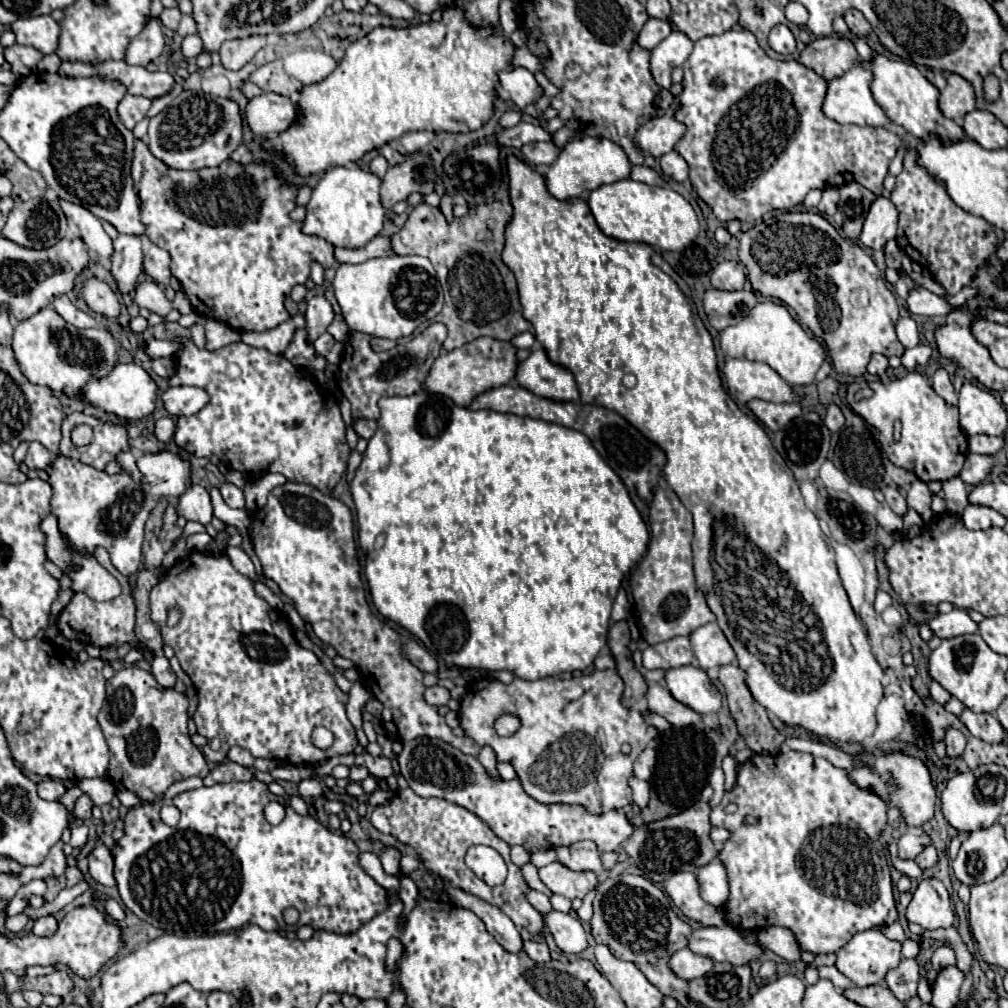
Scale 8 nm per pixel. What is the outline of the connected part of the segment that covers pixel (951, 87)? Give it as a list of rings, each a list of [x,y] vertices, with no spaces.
[[[950,74],[948,84],[940,94],[942,114],[960,124],[960,120],[964,120],[964,116],[974,108],[976,108],[976,96],[972,84],[968,84],[968,80],[964,80],[962,76]]]

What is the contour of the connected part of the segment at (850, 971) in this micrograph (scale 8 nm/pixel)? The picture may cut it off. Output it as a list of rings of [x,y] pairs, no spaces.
[[[878,928],[856,932],[856,936],[852,936],[852,940],[836,952],[836,956],[838,956],[836,968],[846,978],[850,978],[858,987],[866,987],[870,986],[870,984],[882,984],[886,972],[892,970],[892,968],[896,968],[900,964],[900,958],[902,958],[900,948],[902,948],[900,942],[886,938],[882,934],[882,930],[878,930]]]

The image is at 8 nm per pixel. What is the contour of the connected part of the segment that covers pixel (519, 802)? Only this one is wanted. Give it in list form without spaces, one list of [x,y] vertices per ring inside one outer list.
[[[414,738],[404,742],[404,750],[398,756],[398,766],[400,774],[418,796],[444,798],[474,812],[492,828],[498,838],[510,846],[520,844],[530,854],[568,846],[580,840],[592,840],[596,842],[598,852],[610,852],[620,848],[632,834],[632,824],[624,812],[610,810],[604,814],[590,814],[584,806],[540,804],[524,792],[518,778],[492,778],[478,758],[466,756],[458,748],[436,738]]]

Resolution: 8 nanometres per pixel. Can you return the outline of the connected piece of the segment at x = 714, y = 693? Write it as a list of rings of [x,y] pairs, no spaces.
[[[698,666],[672,668],[666,672],[668,690],[676,700],[690,706],[698,714],[714,714],[722,706],[722,694],[708,674]]]

